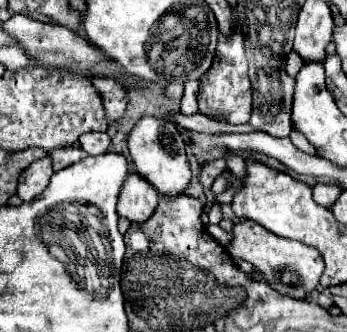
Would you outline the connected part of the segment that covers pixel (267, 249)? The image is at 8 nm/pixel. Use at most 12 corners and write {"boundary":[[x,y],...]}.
{"boundary":[[256,221],[234,223],[228,253],[280,295],[318,287],[322,255]]}

